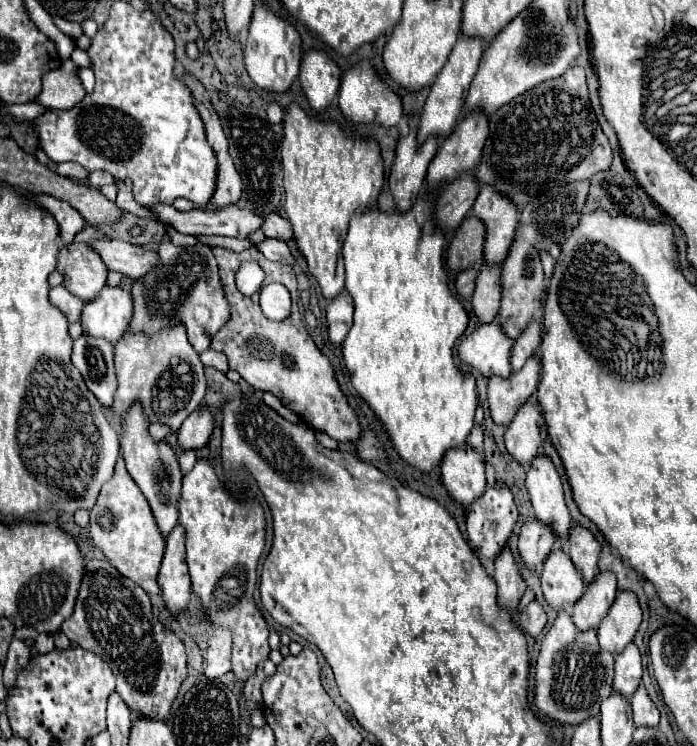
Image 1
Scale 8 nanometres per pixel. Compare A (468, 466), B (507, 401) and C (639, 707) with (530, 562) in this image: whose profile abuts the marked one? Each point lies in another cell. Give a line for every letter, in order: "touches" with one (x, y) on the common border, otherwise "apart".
A: apart
B: apart
C: apart

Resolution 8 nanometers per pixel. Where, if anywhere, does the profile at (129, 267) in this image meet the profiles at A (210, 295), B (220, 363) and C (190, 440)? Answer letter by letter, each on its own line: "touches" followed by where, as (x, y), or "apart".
A: touches (150, 267)
B: apart
C: apart

